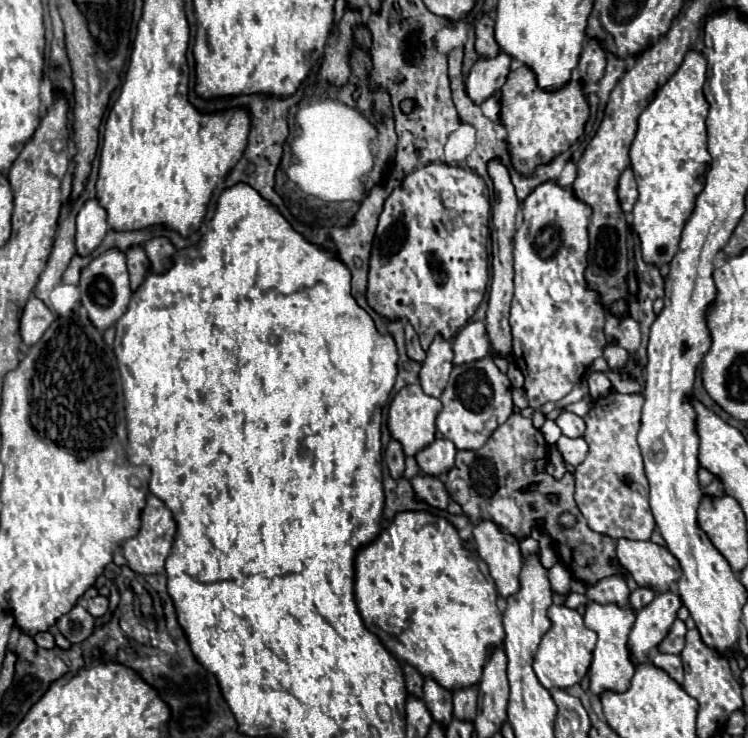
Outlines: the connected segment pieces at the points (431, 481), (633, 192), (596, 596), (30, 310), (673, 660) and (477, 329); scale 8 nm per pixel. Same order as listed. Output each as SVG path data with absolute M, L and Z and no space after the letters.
M417 474L413 480L411 480L411 486L415 490L415 498L417 500L423 500L427 502L429 506L433 508L439 508L439 510L445 510L447 504L449 504L449 494L443 486L443 482L435 476L423 476L423 474Z
M627 168L621 178L619 178L619 188L617 188L617 196L619 196L619 204L623 212L631 212L633 204L637 200L637 184L633 178L633 170Z
M623 576L603 578L595 586L591 586L585 594L591 602L597 602L597 604L617 604L617 606L629 604L629 588Z
M31 296L25 310L23 310L23 316L21 316L23 342L27 346L37 344L39 338L45 334L45 330L51 326L53 320L55 320L55 316L51 314L51 310L41 300Z
M655 652L651 656L651 664L655 664L661 670L665 670L677 684L683 684L683 664L681 664L681 658L679 656Z
M469 322L453 340L453 364L469 364L485 358L489 354L489 340L483 322Z

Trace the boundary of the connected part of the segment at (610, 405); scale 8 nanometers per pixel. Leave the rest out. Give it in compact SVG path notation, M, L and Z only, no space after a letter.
M613 390L609 396L595 400L593 408L585 414L585 442L589 444L589 454L575 470L575 502L589 528L613 540L649 540L655 530L655 520L649 510L649 484L637 446L641 408L641 394L619 394Z

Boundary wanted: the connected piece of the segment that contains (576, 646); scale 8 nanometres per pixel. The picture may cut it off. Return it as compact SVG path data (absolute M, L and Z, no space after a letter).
M553 604L547 610L547 616L551 620L551 628L543 634L543 638L539 642L539 650L535 654L533 670L539 678L539 682L547 690L551 690L551 688L569 688L569 686L581 682L581 678L587 674L597 634L583 624L583 616L577 610Z

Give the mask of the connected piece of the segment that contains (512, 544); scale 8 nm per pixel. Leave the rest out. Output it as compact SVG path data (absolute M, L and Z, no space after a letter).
M489 520L473 528L473 536L477 542L477 552L489 566L489 574L499 588L499 596L507 600L509 596L517 594L519 572L523 566L517 538L507 532L501 532L501 528Z

